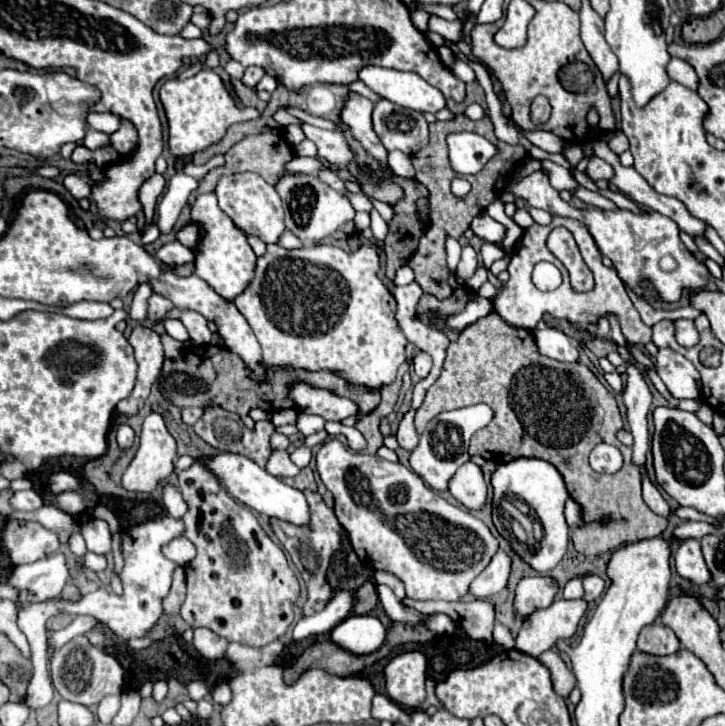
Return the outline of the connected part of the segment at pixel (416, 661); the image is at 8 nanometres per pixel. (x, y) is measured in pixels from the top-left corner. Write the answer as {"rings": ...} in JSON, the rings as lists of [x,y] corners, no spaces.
{"rings":[[[406,652],[402,656],[396,656],[386,666],[384,674],[390,700],[408,708],[420,708],[426,698],[426,658],[420,652]]]}

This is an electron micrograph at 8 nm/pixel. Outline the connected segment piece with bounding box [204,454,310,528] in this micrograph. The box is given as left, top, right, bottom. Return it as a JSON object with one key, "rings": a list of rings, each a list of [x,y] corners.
{"rings":[[[220,454],[216,458],[208,458],[206,468],[210,468],[222,482],[222,486],[228,488],[228,492],[242,504],[246,504],[248,508],[268,516],[268,518],[276,518],[276,520],[284,520],[288,524],[294,526],[310,526],[310,510],[308,510],[308,502],[304,498],[304,494],[288,484],[284,484],[282,480],[274,478],[272,474],[268,474],[264,468],[260,468],[258,464],[254,464],[252,460],[248,460],[246,456],[240,454]]]}

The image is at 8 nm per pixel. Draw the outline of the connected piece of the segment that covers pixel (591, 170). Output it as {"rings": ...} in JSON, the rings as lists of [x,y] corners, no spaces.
{"rings":[[[592,156],[590,162],[588,162],[588,170],[586,170],[586,174],[588,174],[592,180],[598,180],[598,178],[610,180],[610,178],[614,176],[614,168],[612,168],[608,162],[604,162],[602,158]]]}

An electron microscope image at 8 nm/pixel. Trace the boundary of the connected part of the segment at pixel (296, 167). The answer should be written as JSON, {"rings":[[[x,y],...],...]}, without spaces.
{"rings":[[[295,156],[288,164],[288,172],[299,172],[307,174],[317,174],[318,170],[325,168],[323,163],[316,158]]]}

